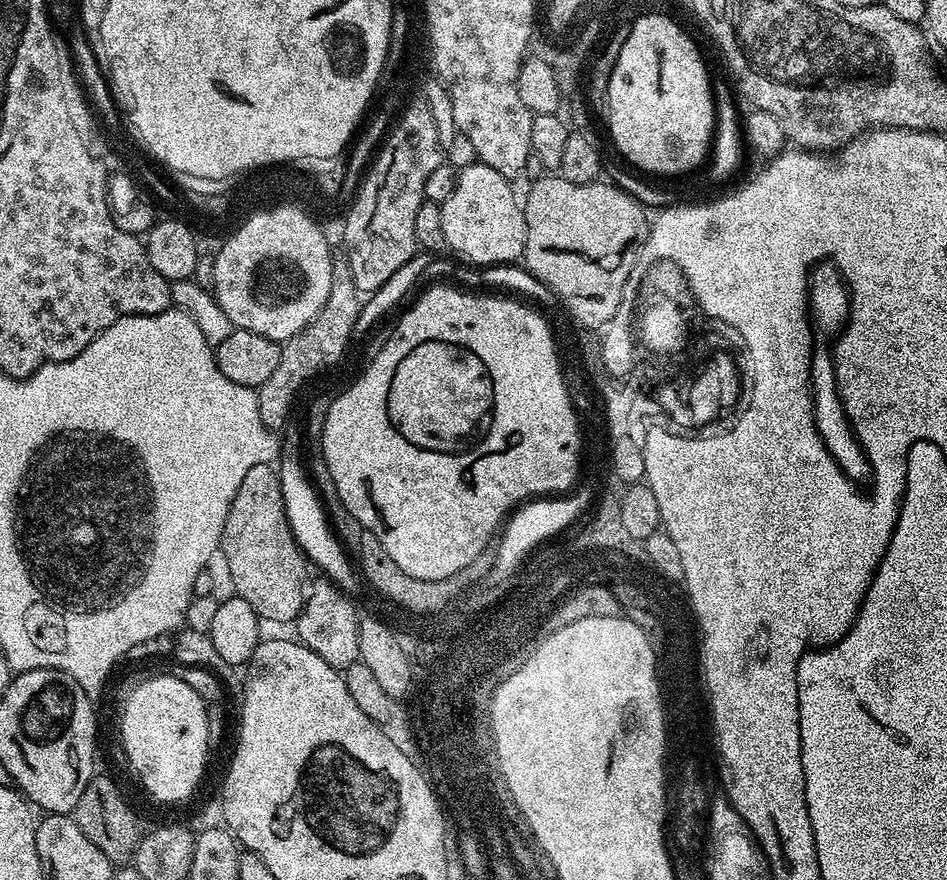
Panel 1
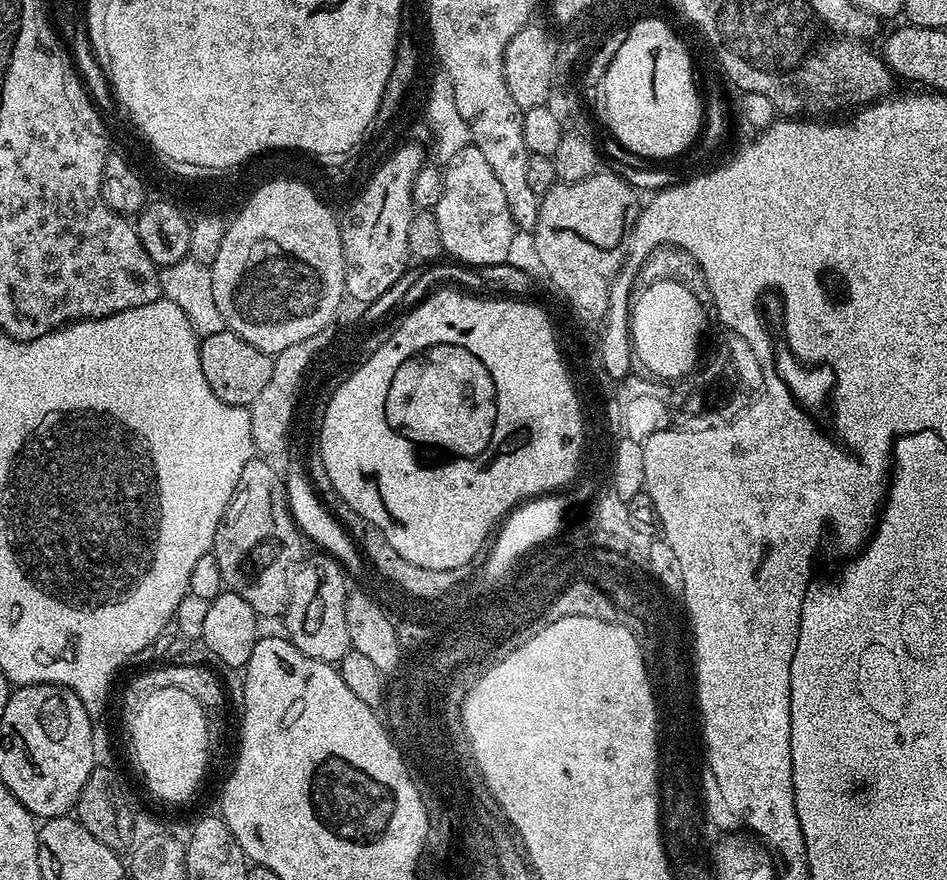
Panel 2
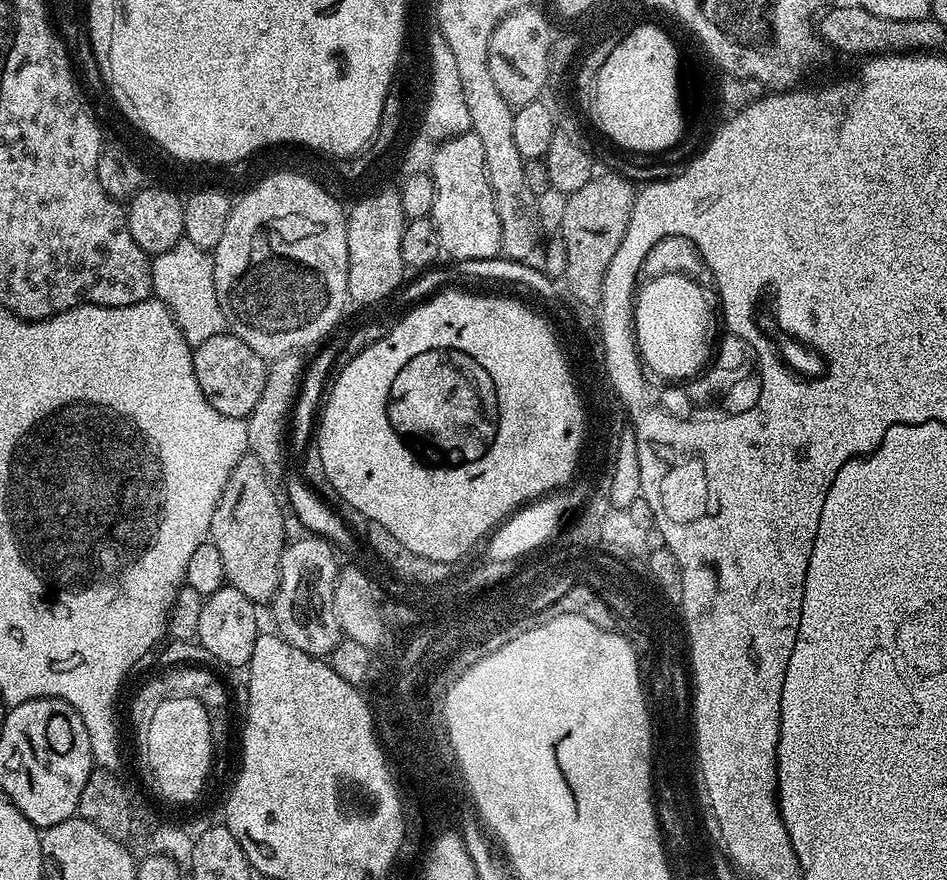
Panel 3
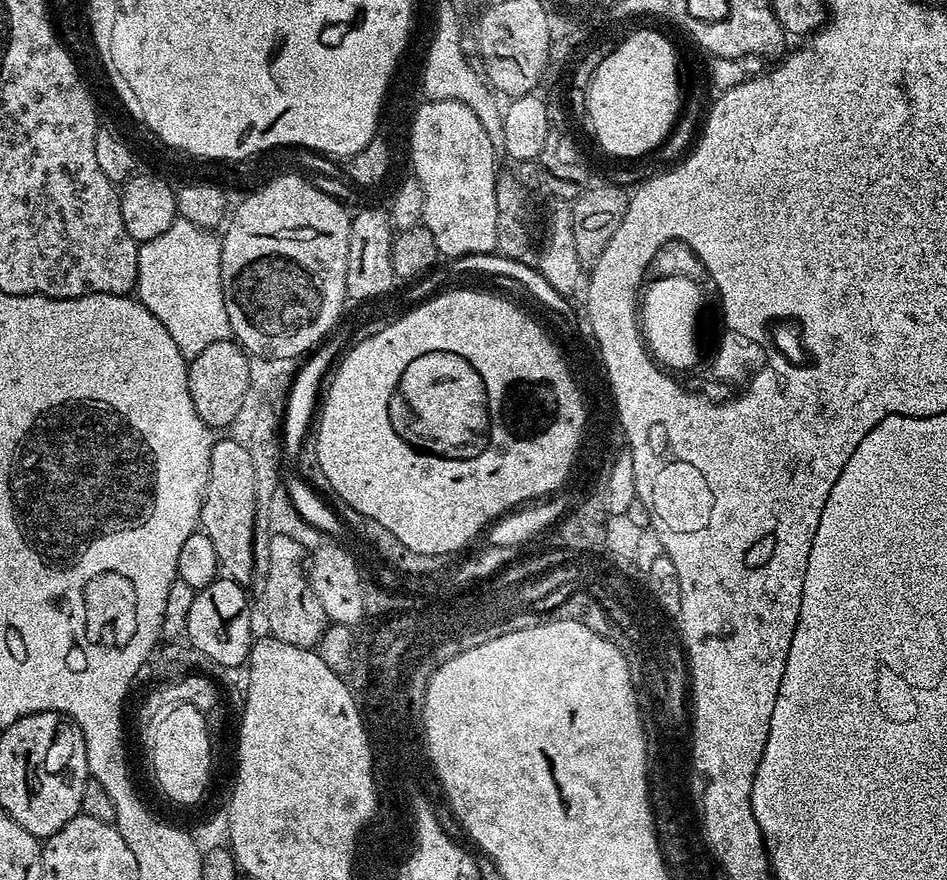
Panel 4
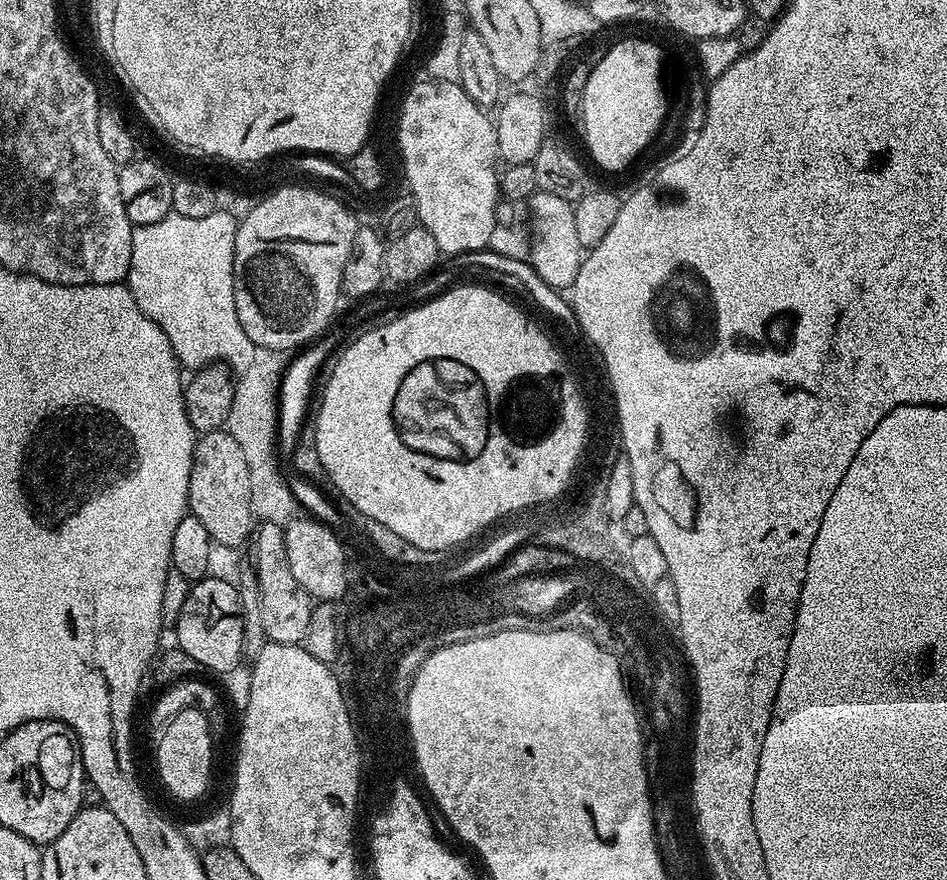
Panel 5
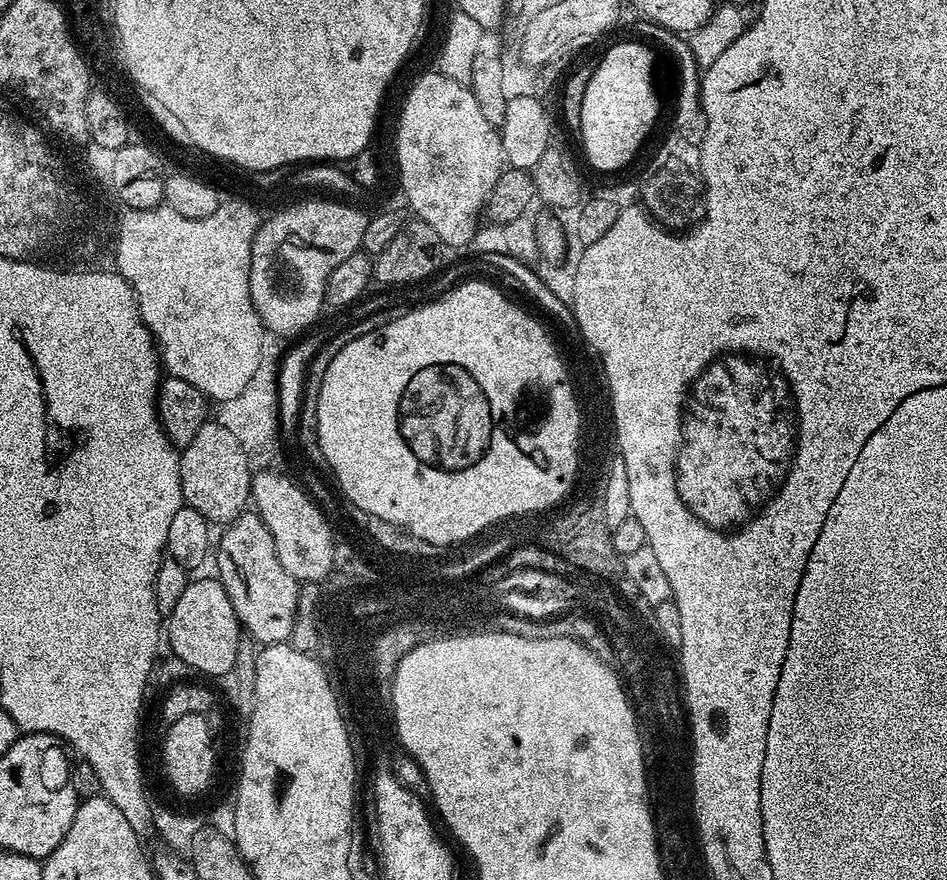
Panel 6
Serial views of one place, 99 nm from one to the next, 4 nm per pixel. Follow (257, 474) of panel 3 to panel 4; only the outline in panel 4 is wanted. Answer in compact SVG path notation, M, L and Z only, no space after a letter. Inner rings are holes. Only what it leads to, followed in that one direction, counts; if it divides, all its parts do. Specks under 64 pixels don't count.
M220 439L213 443L199 527L214 542L223 575L245 586L251 585L256 572L256 481L247 443Z

